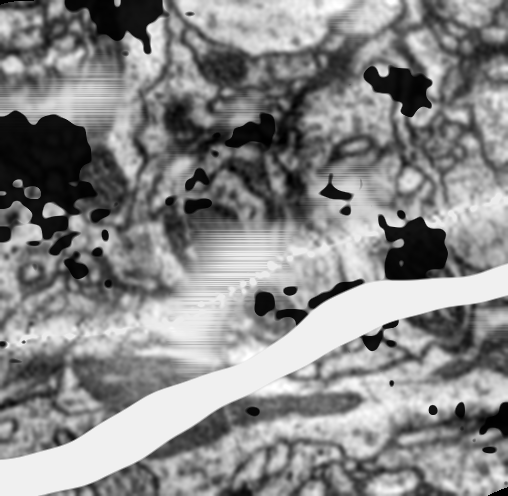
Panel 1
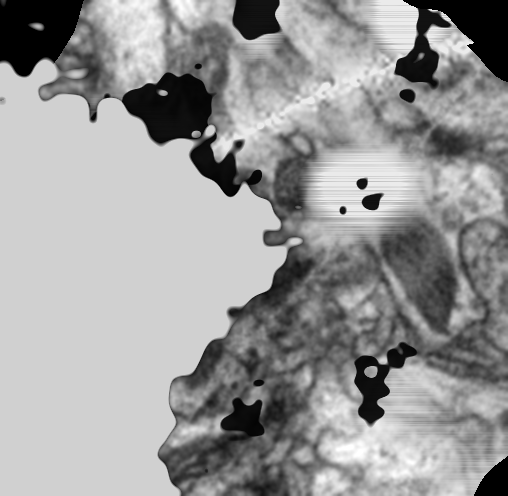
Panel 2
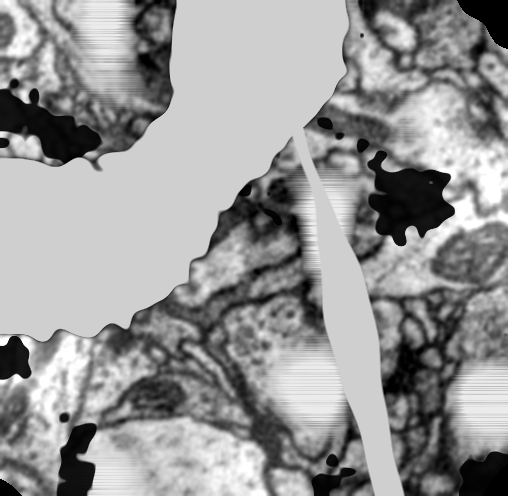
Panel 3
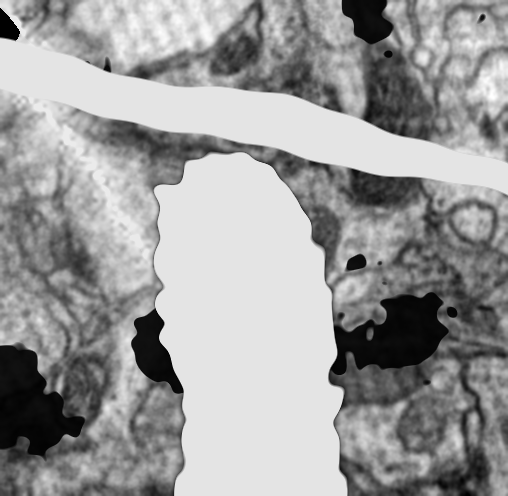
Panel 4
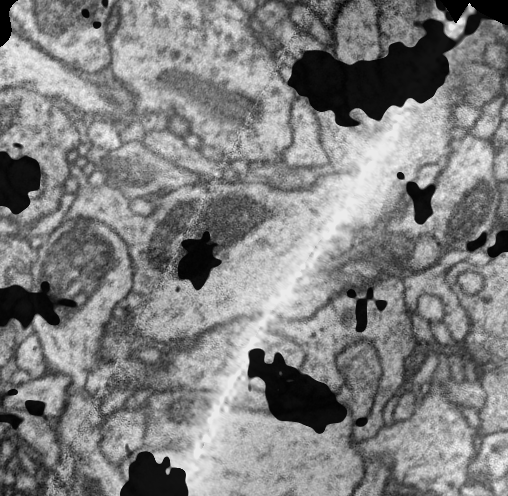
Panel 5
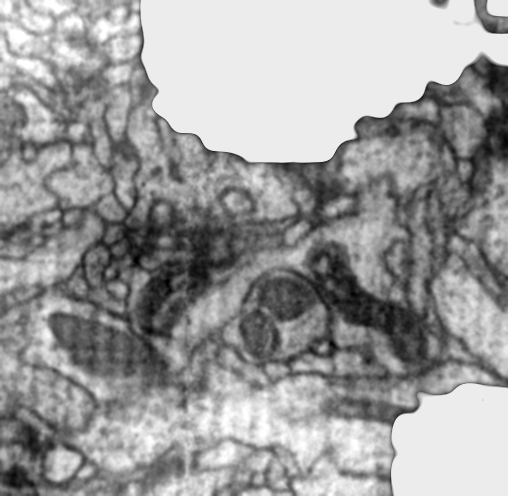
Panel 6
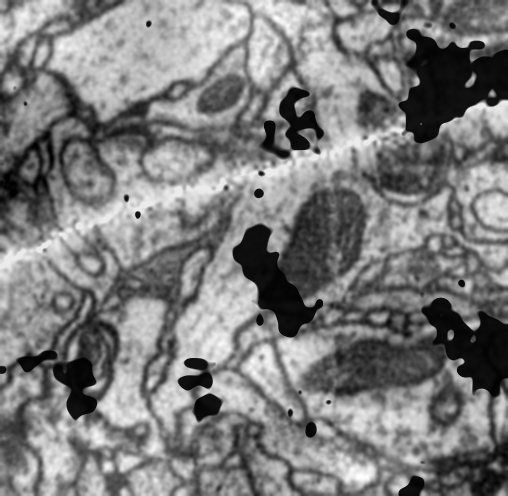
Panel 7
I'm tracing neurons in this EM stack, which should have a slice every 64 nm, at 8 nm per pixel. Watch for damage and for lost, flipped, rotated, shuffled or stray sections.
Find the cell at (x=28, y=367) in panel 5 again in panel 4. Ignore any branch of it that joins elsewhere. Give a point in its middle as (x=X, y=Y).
(x=405, y=31)

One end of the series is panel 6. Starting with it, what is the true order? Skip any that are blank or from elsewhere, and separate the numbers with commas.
6, 2, 1, 3, 4, 7, 5

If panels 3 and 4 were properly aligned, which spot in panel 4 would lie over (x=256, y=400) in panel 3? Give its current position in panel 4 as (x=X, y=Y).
(x=143, y=148)

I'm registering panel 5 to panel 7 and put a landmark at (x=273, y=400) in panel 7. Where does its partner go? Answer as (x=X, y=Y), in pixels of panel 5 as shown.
(x=317, y=119)

